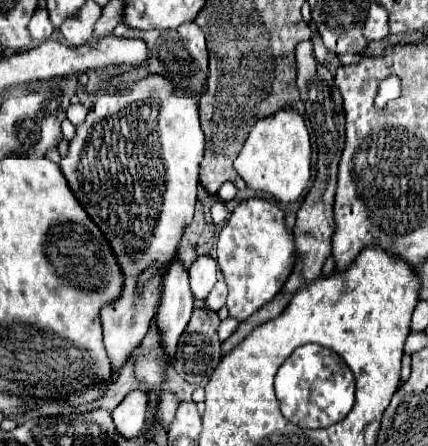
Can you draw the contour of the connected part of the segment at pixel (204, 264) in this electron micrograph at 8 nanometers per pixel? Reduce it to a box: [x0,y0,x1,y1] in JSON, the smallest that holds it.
[189,255,217,299]

